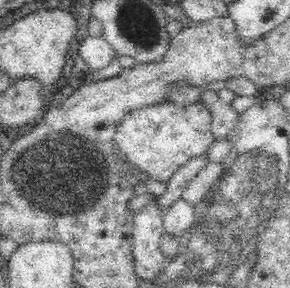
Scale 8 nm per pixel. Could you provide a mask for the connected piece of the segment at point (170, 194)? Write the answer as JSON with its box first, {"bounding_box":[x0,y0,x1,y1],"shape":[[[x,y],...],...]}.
{"bounding_box":[155,154,207,213],"shape":[[[206,154],[193,157],[187,164],[182,165],[172,174],[172,177],[165,183],[166,192],[155,197],[160,213],[164,213],[175,201],[180,199],[186,185],[196,177],[198,171],[206,167],[207,163]]]}

